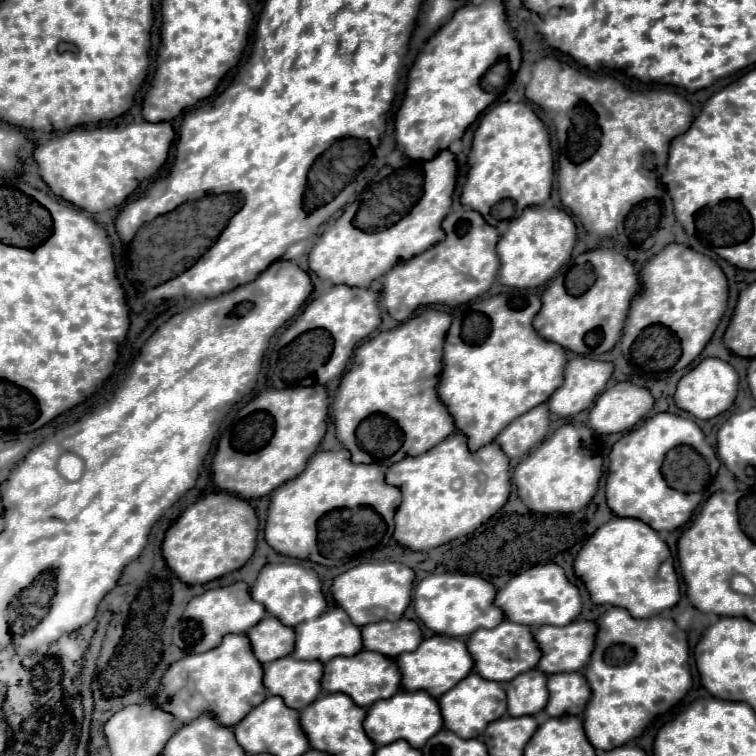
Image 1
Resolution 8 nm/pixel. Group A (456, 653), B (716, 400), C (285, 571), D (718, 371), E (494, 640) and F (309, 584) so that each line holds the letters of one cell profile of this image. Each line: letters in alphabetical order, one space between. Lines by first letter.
A
B D
C F
E

